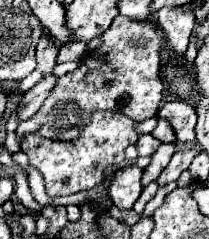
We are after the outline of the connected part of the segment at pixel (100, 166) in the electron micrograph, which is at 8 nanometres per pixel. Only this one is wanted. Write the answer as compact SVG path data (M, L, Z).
M100 112L92 116L92 122L80 132L78 138L68 142L44 140L38 134L28 134L22 142L22 152L28 156L30 164L44 176L48 196L68 196L80 190L88 190L102 184L102 172L108 164L118 164L124 160L124 150L128 144L138 140L136 122L116 112Z

